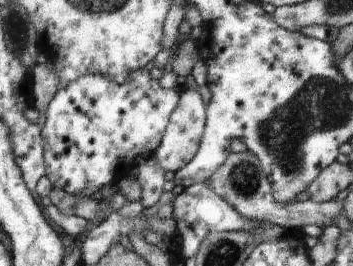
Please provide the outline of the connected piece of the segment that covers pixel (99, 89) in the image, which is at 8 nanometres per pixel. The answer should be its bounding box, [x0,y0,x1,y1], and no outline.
[43,69,179,197]

